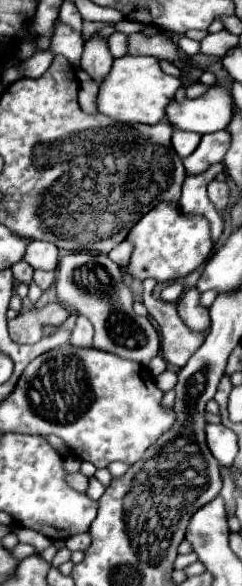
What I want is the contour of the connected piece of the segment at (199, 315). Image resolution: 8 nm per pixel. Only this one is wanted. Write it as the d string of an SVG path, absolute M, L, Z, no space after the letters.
M188 289L178 301L178 315L188 325L188 329L194 329L196 333L206 333L210 329L210 317L208 309L202 309L198 305L198 299L198 289Z

